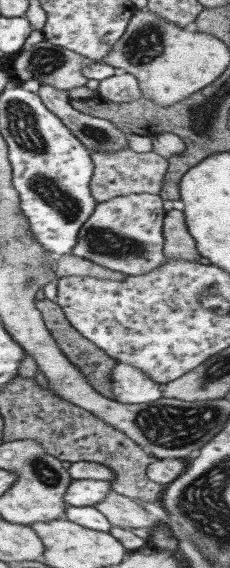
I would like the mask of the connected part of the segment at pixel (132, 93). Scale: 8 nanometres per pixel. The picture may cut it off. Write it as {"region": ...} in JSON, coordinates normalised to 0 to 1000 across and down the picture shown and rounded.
{"region":[[[552,127],[435,143],[422,169],[487,180],[617,178],[600,141]]]}

